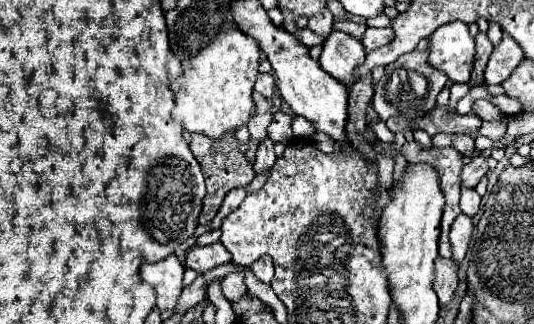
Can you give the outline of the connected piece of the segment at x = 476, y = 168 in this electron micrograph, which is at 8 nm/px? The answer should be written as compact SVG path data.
M478 155L470 159L470 163L464 165L462 169L462 187L476 187L478 181L488 173L488 157Z

